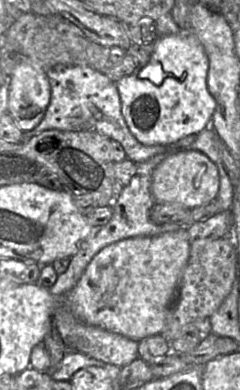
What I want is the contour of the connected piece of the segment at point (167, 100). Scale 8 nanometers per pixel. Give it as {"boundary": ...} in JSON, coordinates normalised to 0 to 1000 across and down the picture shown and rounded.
{"boundary":[[[792,79],[658,92],[638,115],[621,156],[575,167],[546,192],[504,200],[483,223],[513,303],[554,349],[608,374],[708,374],[771,351],[833,341],[879,318],[900,264],[863,223],[871,151],[838,108]]]}

